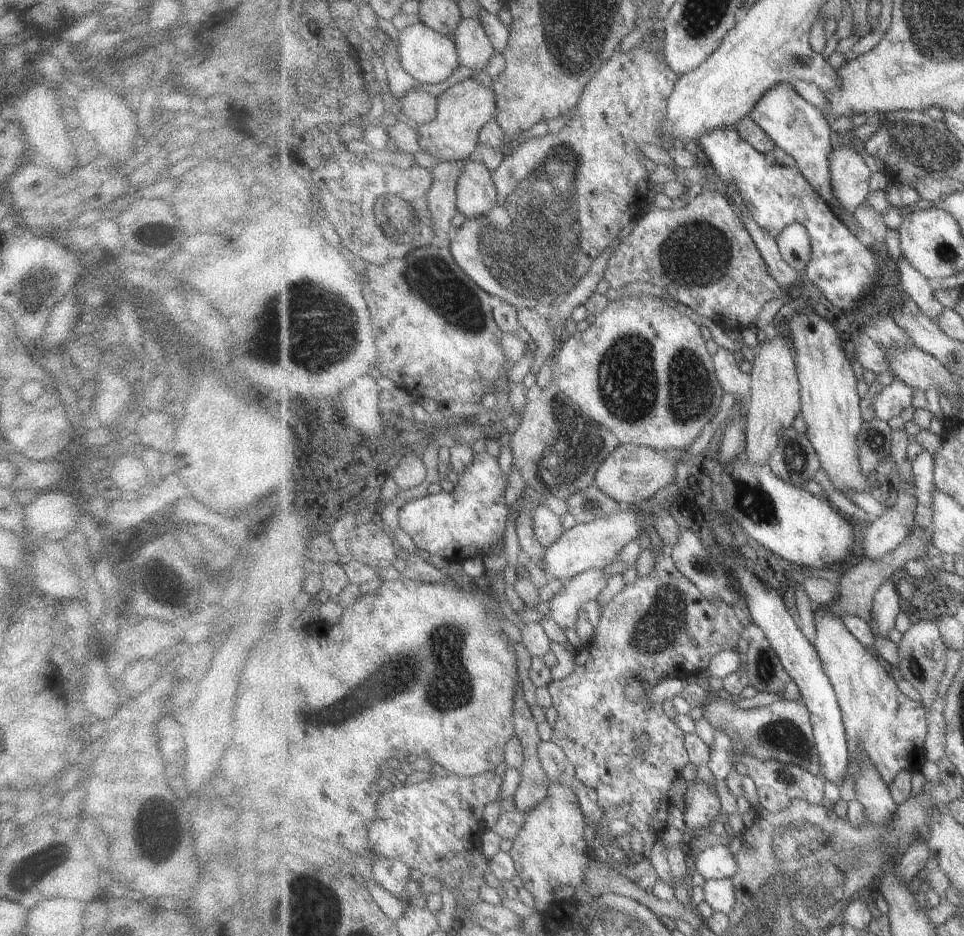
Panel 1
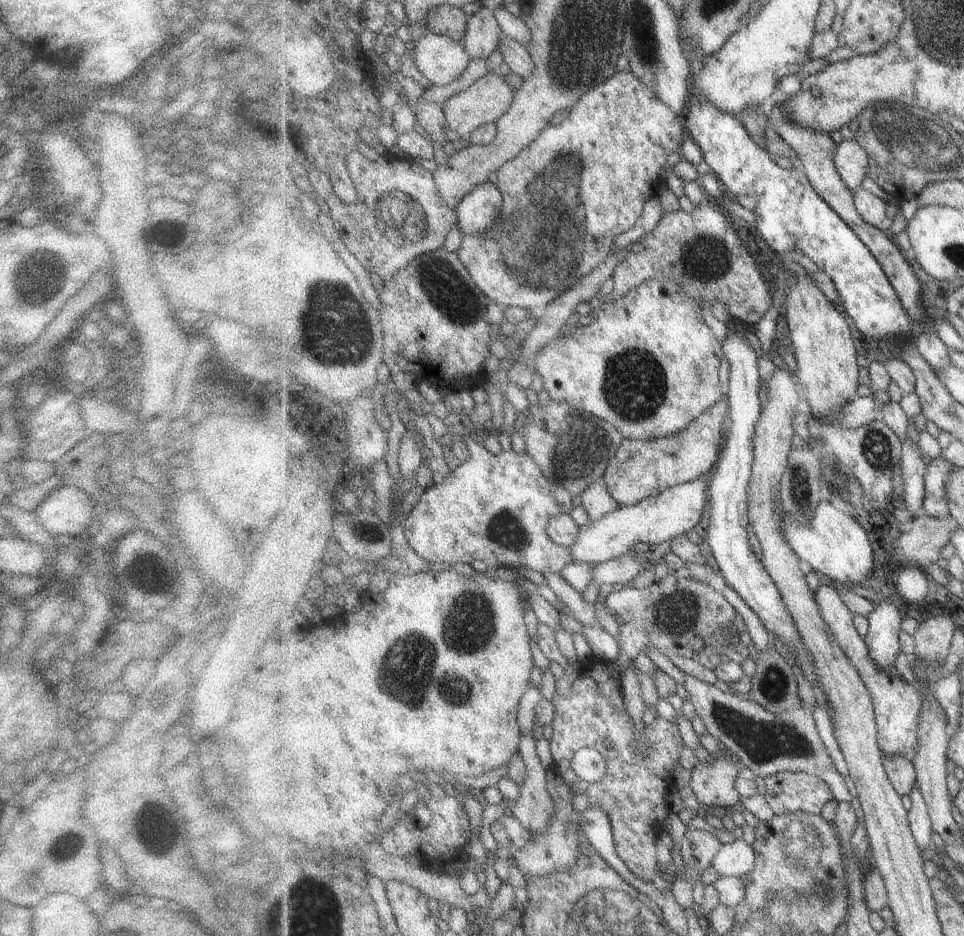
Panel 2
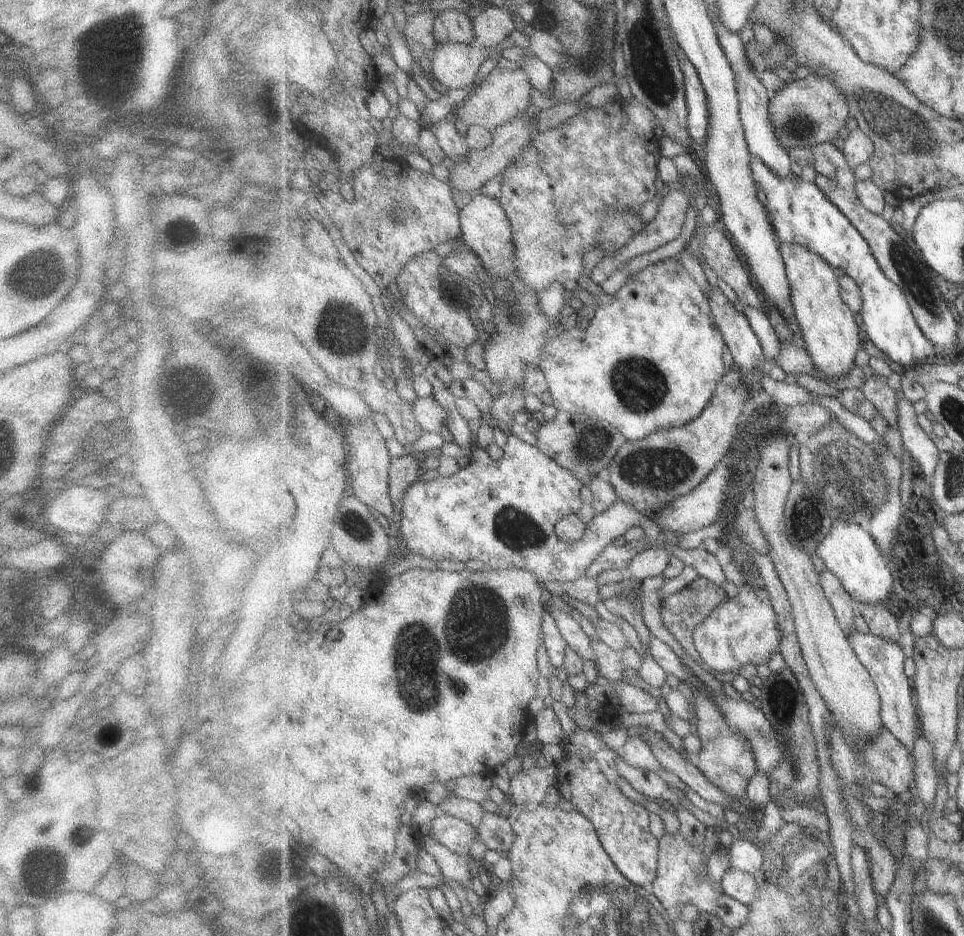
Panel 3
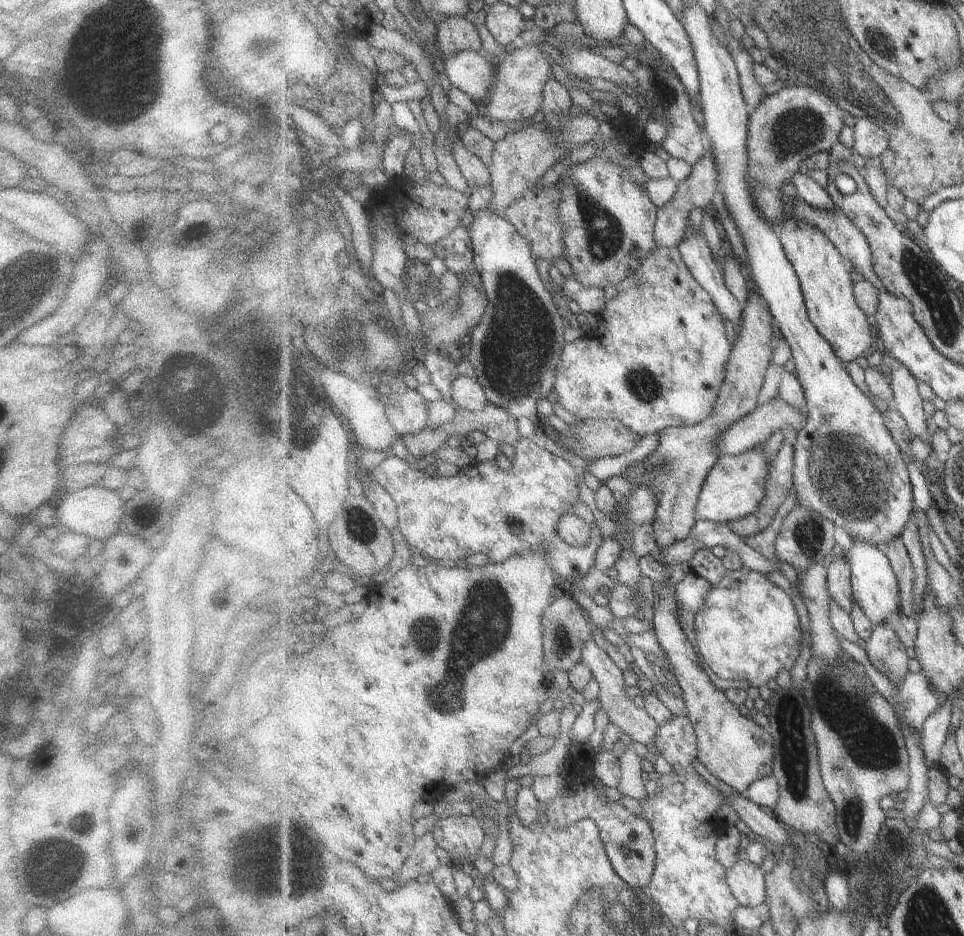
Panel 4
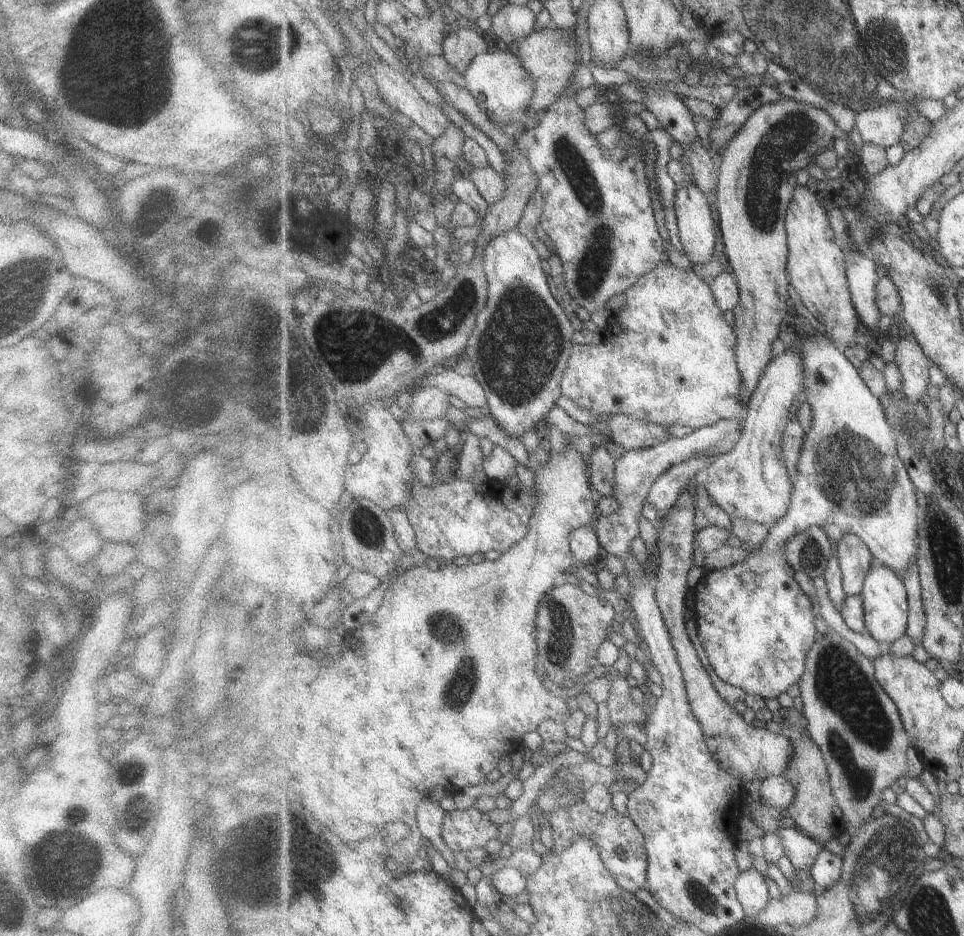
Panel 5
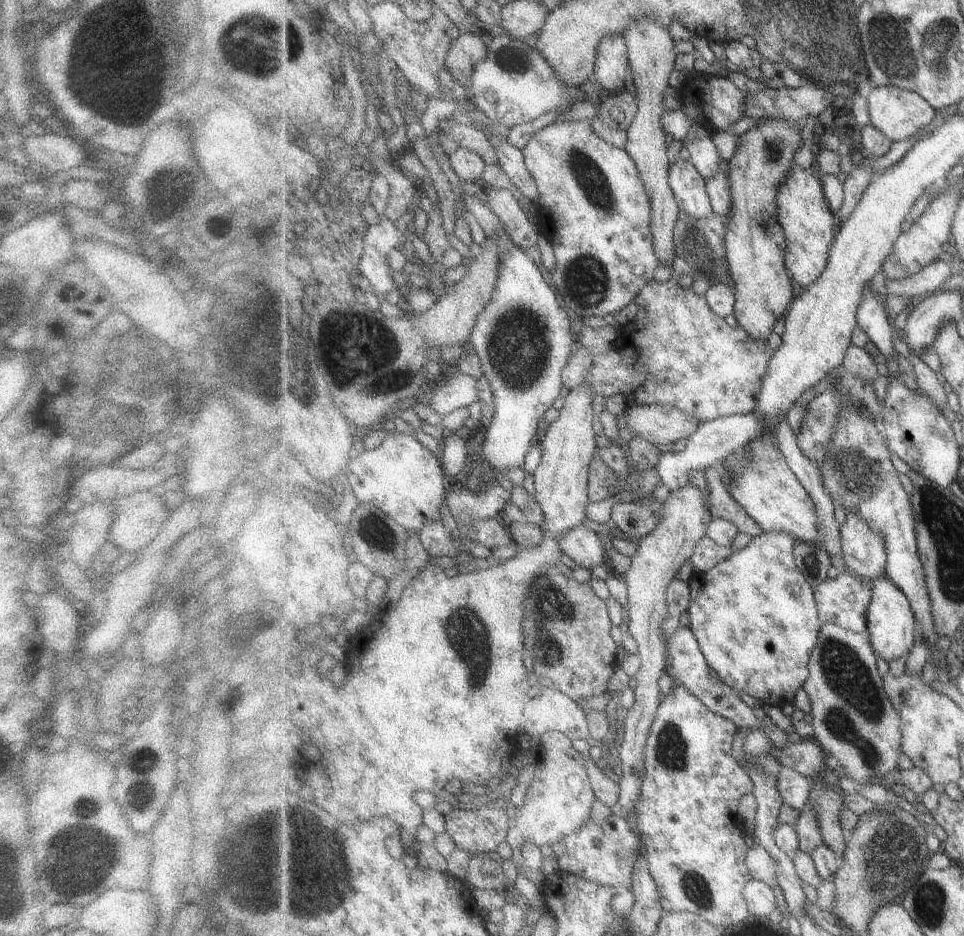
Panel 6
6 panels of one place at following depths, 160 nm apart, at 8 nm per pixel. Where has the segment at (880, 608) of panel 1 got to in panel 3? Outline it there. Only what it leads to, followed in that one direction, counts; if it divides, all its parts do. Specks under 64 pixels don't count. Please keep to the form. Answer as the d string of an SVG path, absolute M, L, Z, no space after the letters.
M855 630L851 634L849 634L849 638L851 639L850 643L851 646L853 647L853 650L856 651L857 656L860 658L860 661L865 665L865 668L867 668L869 674L872 674L873 680L876 682L876 688L877 690L880 691L880 697L882 700L881 716L883 718L885 728L889 729L902 743L904 743L904 745L913 753L914 758L914 748L916 747L917 741L922 736L921 735L922 724L920 723L919 711L916 706L915 692L913 689L912 680L905 676L905 668L903 667L903 662L905 662L906 654L904 653L903 647L898 642L878 637L877 635L874 635L871 632L861 634L859 631Z

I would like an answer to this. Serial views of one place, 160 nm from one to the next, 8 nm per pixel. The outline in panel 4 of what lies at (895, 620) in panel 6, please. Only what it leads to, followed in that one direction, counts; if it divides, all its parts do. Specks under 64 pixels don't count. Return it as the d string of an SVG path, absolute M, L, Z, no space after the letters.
M852 538L852 547L843 556L852 566L852 588L855 590L856 604L868 614L873 624L887 623L891 614L899 614L901 610L900 582L892 563L884 550L874 544Z

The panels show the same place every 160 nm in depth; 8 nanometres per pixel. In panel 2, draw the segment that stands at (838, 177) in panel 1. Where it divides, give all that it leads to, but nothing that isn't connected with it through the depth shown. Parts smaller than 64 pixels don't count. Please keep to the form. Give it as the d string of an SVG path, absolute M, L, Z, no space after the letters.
M843 138L838 144L835 166L853 192L861 187L864 178L869 176L869 160L869 153L857 139Z

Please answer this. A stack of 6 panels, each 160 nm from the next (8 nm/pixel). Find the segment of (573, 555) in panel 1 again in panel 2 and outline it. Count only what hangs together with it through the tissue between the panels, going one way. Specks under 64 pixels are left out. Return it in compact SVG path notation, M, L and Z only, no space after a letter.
M707 474L706 477L675 485L663 493L647 497L639 504L623 505L599 520L583 525L577 540L567 548L572 552L574 562L598 565L631 552L629 550L637 542L661 544L690 530L698 530L698 524L703 520L703 510L707 500L710 500L710 480Z

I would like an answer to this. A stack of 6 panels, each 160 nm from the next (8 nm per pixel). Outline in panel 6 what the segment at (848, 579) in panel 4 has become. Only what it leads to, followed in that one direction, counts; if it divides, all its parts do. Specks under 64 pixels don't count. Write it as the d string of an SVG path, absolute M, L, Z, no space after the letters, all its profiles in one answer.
M851 513L841 526L846 568L864 581L885 572L888 554L886 538L858 513Z

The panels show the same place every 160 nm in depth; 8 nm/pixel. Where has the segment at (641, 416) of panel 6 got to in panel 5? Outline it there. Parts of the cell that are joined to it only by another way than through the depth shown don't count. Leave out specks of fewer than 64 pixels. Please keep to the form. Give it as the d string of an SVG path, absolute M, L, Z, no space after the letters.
M628 414L612 415L605 420L612 435L612 441L625 452L647 448L664 443L671 437L666 425L647 422L645 419Z

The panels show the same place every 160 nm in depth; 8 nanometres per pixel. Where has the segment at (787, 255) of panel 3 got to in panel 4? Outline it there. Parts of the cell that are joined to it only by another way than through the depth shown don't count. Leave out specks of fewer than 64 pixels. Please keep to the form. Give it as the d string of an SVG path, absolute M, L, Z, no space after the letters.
M786 217L782 223L779 228L780 239L789 262L792 262L800 278L810 320L845 362L866 356L877 346L876 335L871 334L867 313L856 301L855 286L851 280L854 264L813 223L798 221L793 217Z

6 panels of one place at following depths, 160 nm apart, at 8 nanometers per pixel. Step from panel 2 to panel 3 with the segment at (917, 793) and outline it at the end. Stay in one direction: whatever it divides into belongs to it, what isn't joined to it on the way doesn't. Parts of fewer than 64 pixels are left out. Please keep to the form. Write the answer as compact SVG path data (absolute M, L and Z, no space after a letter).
M925 737L917 741L914 748L916 759L916 791L926 807L933 806L935 794L937 794L937 782L939 773L936 763L936 750L934 744Z

